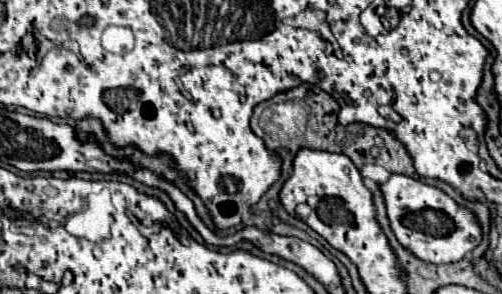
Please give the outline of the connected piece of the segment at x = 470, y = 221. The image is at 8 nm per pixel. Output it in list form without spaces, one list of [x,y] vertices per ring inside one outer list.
[[[391,174],[387,182],[379,184],[379,188],[387,206],[389,226],[395,232],[397,242],[419,260],[431,264],[457,262],[481,242],[481,228],[475,216],[439,188],[403,174]]]

